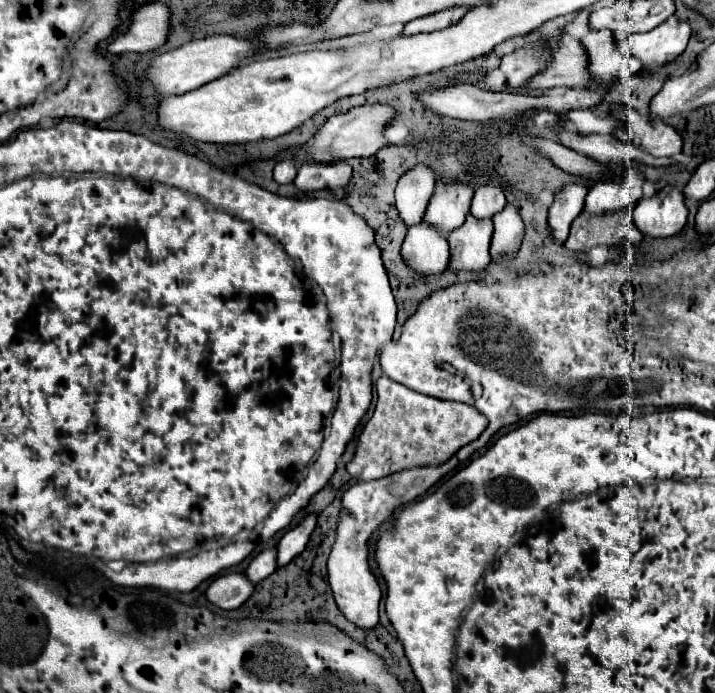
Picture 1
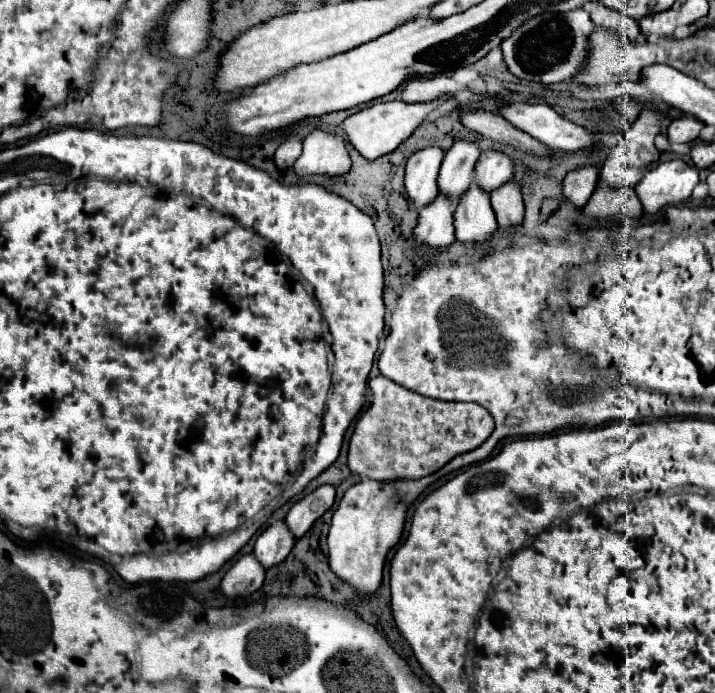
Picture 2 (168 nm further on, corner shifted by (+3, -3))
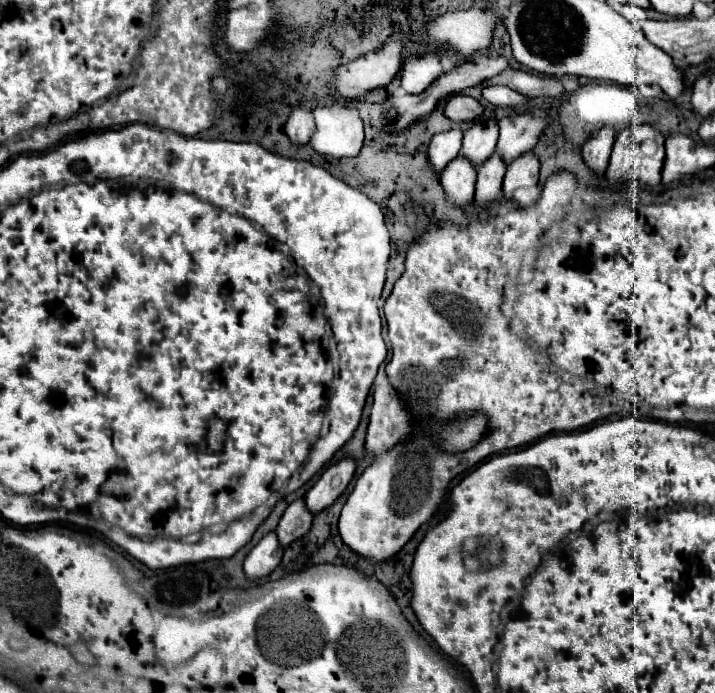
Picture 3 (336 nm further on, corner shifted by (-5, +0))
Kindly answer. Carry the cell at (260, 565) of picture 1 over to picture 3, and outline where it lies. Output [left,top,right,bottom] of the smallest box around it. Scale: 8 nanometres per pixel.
[276,498,314,546]

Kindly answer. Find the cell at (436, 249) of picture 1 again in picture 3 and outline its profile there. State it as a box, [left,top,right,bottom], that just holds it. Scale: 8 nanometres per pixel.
[440,156,476,208]

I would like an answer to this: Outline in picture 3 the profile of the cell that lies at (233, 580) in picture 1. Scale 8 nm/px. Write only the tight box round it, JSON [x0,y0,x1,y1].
[244,532,284,578]

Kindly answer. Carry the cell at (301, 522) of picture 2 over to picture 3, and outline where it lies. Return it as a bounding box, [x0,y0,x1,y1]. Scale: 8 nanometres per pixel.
[306,456,356,514]

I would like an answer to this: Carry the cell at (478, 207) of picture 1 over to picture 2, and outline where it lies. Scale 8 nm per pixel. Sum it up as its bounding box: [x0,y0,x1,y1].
[474,151,512,193]

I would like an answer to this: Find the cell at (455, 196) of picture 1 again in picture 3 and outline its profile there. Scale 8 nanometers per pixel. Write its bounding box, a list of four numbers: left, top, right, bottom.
[462,118,498,164]

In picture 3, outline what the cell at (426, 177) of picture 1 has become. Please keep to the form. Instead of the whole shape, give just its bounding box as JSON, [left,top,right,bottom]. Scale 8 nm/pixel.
[430,128,462,172]

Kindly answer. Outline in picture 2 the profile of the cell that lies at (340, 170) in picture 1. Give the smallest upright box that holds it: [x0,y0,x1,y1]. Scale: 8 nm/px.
[294,129,350,177]

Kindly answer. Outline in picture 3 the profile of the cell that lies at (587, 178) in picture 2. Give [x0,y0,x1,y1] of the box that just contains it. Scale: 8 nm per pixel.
[582,126,618,176]

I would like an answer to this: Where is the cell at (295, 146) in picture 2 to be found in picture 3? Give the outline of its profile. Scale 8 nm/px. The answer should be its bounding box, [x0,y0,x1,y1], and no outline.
[286,106,314,144]

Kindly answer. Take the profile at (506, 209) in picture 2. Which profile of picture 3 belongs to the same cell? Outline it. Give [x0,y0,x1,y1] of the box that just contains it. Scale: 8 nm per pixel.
[502,152,540,198]

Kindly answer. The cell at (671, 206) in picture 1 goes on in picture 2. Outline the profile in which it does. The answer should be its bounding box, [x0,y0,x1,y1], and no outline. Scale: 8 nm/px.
[636,161,698,215]

